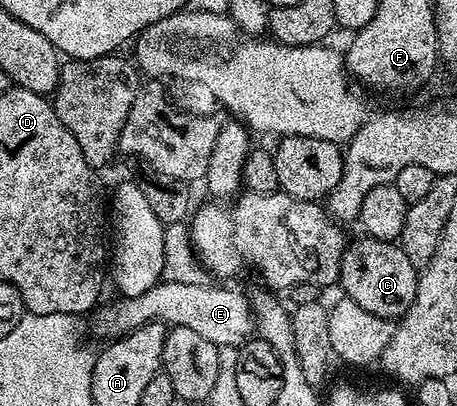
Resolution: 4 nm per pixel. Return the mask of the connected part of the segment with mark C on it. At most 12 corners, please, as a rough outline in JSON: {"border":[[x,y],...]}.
{"border":[[359,236],[338,285],[365,312],[398,320],[420,271],[402,246]]}

